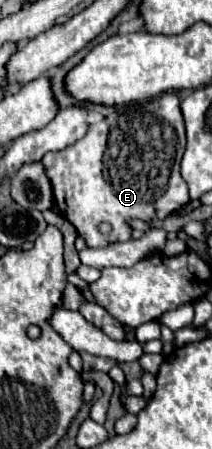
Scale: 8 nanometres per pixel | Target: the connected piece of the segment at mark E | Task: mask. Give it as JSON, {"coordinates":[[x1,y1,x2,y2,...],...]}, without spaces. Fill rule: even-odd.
{"coordinates":[[163,93,147,103,131,103,117,107,103,121,91,125,83,139,61,151,51,151,43,157,43,165,53,185,55,207,69,223,73,223,73,227,87,241,89,247,105,247,109,243,129,241,131,227,127,225,127,219,147,221,155,217,169,217,171,213,189,203,187,183,179,173,185,143,185,125,179,97,175,93],[103,223,111,227,109,233,101,231]]}

